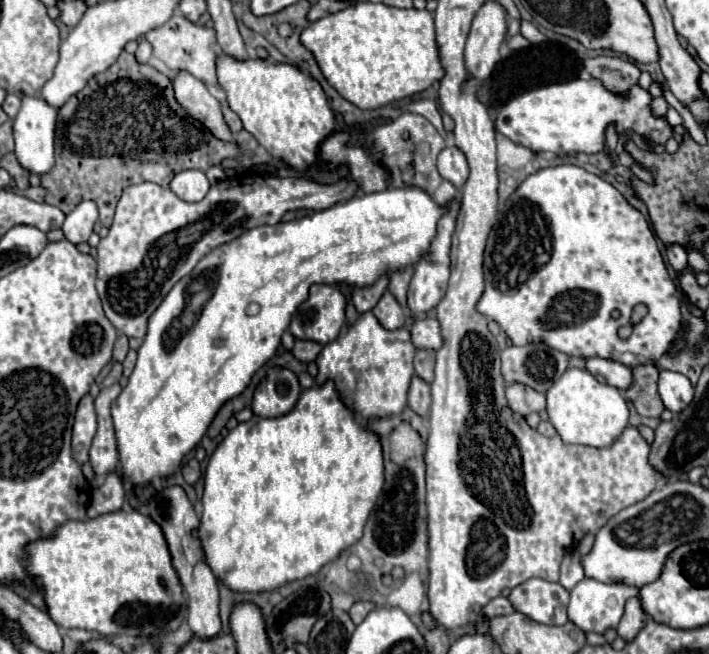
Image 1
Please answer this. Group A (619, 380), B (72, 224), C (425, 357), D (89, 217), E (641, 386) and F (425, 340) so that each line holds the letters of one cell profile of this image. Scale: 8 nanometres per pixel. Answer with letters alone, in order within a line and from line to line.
A
B D
C
E
F

